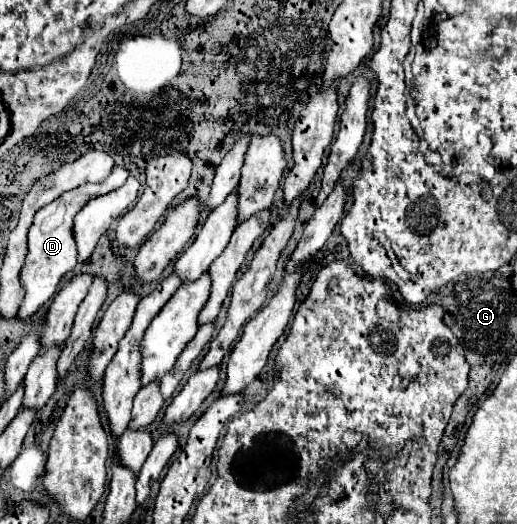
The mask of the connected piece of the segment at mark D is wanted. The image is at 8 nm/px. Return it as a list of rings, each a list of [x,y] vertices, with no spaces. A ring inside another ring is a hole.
[[[115,165],[113,173],[105,181],[101,181],[101,183],[85,183],[85,185],[73,189],[73,191],[67,191],[65,195],[61,195],[59,199],[55,199],[53,203],[41,207],[35,213],[33,225],[29,229],[29,235],[27,235],[27,259],[25,259],[21,277],[19,277],[21,283],[23,283],[23,289],[25,289],[25,297],[23,297],[23,303],[21,303],[19,313],[17,313],[19,319],[33,317],[57,293],[59,283],[65,277],[65,273],[75,269],[75,265],[77,265],[77,249],[75,249],[75,241],[73,241],[73,235],[71,235],[73,217],[83,209],[83,205],[89,199],[105,195],[109,191],[115,191],[117,187],[121,187],[127,181],[127,177],[129,177],[129,173],[123,167]]]

